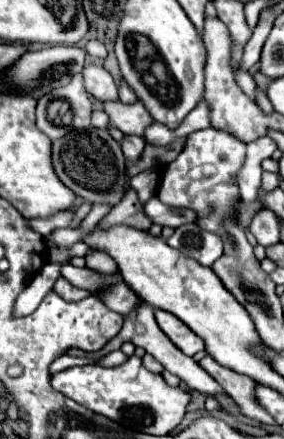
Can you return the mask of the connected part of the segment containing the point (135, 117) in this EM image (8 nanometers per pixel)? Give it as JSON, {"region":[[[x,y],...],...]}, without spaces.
{"region":[[[105,101],[103,103],[105,113],[109,115],[109,127],[119,129],[123,135],[139,135],[143,137],[145,129],[153,123],[153,117],[145,109],[143,101],[135,101],[131,105],[125,105],[121,101]]]}

